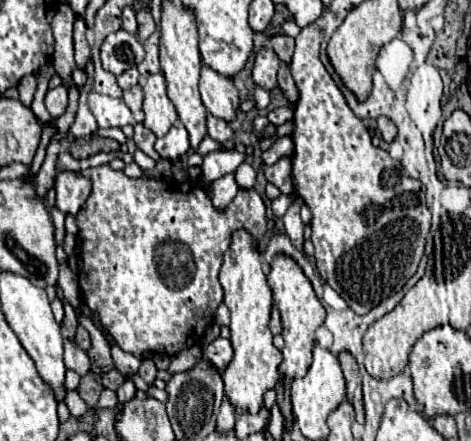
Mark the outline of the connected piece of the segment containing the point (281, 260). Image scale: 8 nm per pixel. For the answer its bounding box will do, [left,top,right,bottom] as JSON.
[269,253,325,377]

